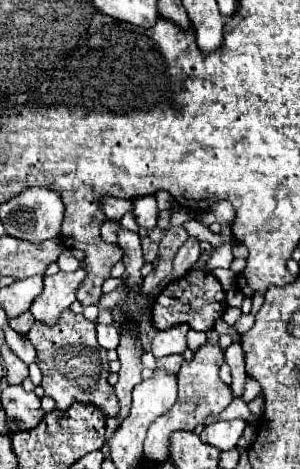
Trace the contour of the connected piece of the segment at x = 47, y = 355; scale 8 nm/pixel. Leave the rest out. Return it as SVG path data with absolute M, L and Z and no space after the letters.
M66 309L52 327L36 321L26 339L36 349L36 363L44 375L42 389L56 401L56 409L66 411L72 403L86 403L98 407L108 417L118 417L120 405L114 395L114 387L108 383L110 365L106 349L98 347L94 327L96 325L90 323L84 315L76 315Z

